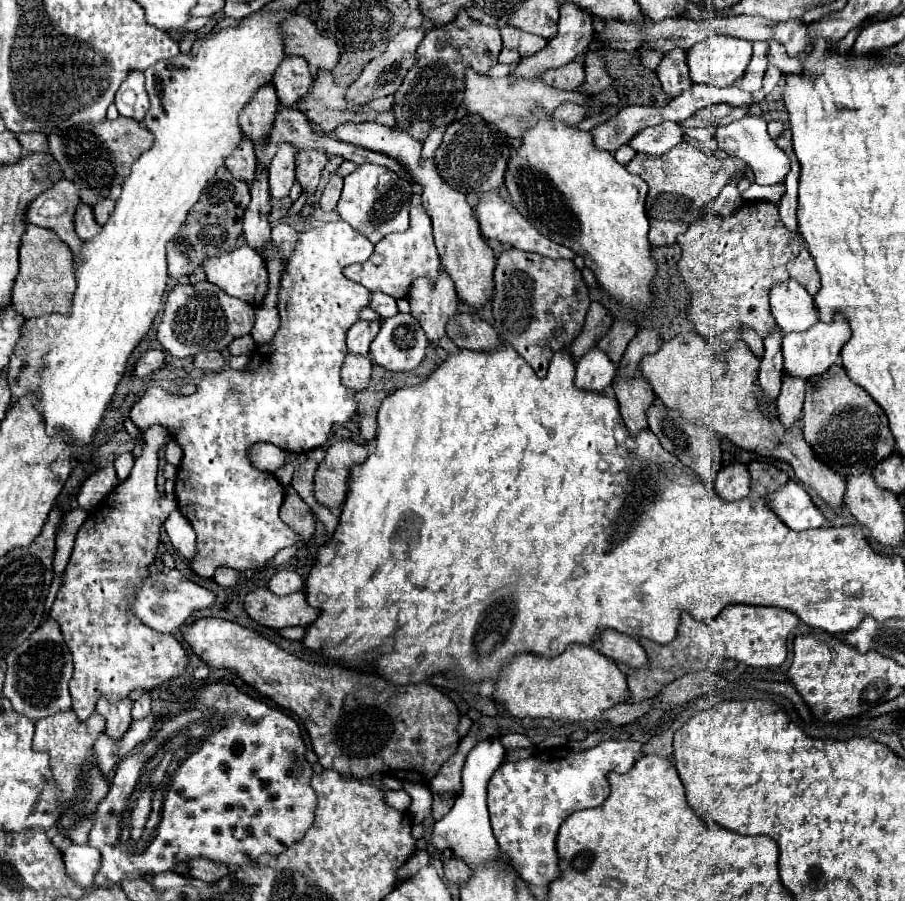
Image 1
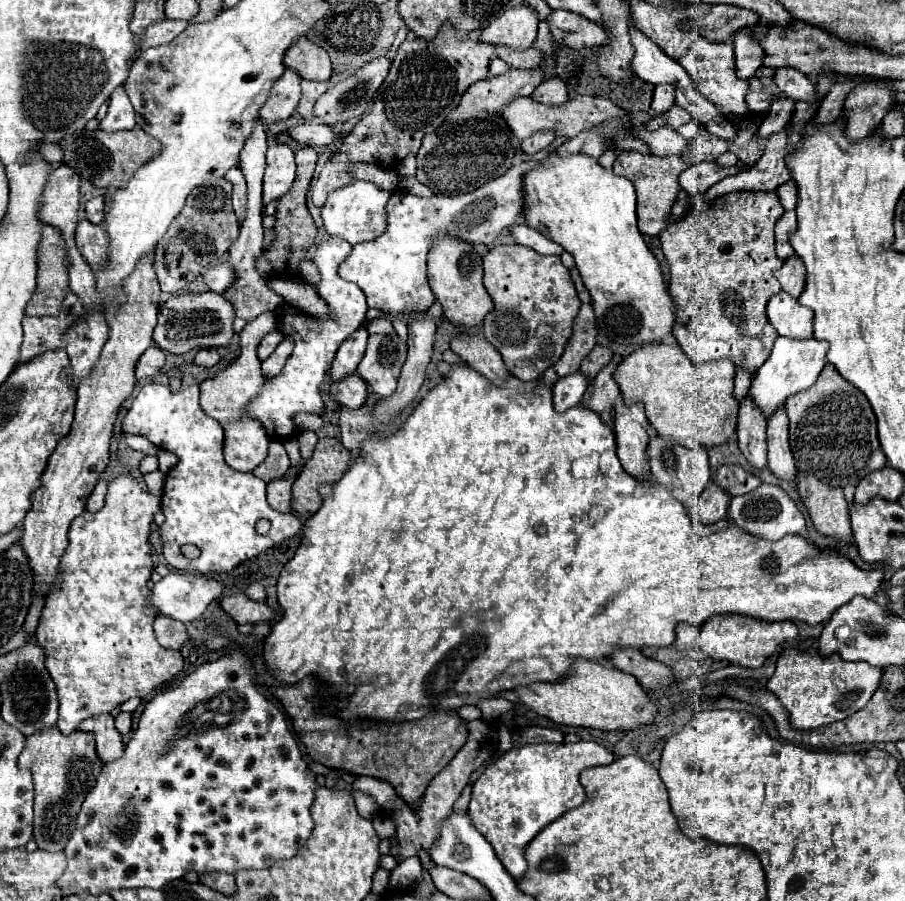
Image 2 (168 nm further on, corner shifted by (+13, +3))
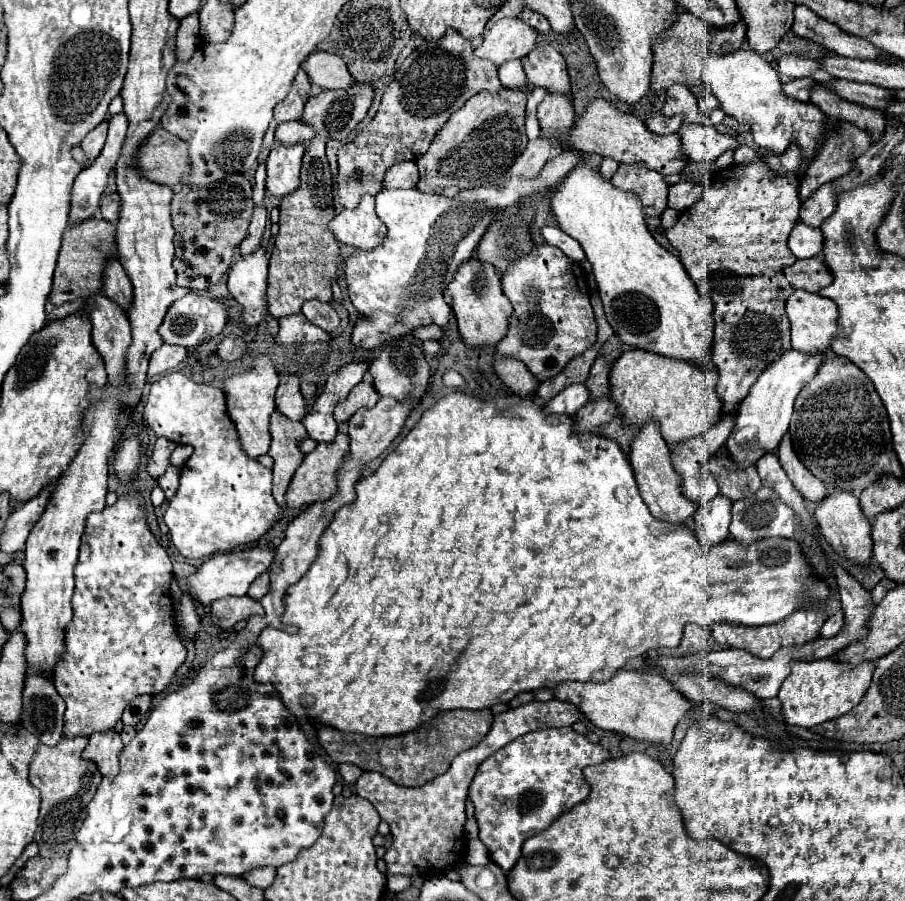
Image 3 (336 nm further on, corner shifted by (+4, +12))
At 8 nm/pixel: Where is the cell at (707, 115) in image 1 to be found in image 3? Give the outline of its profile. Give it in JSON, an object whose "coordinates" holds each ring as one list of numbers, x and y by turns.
{"coordinates":[[655,115,651,119,647,119,647,129,655,135,671,135,671,133,677,133,679,127,681,127,681,121,679,117,665,117,665,115]]}

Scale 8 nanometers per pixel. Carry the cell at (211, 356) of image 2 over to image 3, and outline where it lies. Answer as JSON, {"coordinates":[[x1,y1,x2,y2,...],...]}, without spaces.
{"coordinates":[[229,335,225,337,219,347,217,347,217,355,225,361,235,361,235,359,241,359,243,353,247,351,247,343,241,339,241,337,235,337,235,335]]}

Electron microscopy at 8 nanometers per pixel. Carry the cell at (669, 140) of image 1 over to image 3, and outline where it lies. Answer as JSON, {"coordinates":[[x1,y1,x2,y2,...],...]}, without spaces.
{"coordinates":[[681,125,679,135,683,139,683,151,689,161,703,163,715,161,725,151,735,151,739,141,719,133,713,125]]}

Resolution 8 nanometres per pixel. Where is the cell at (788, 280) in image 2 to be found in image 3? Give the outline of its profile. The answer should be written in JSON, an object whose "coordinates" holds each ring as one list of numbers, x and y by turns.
{"coordinates":[[803,259,795,261,791,267,783,269,783,275,795,289,805,291,821,291,823,287,833,283,833,275,823,259]]}

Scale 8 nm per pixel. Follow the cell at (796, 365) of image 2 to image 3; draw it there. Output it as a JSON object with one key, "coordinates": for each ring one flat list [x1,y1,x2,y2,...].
{"coordinates":[[791,349,783,353,783,357,775,361,775,365,767,367,761,373,759,381,751,387,751,393,743,399,743,405,739,405,733,417,733,431,725,443,733,463,737,463,739,467,751,467,763,455,777,449,789,429,795,397,799,395,799,389,817,373,821,361,823,357,803,357,803,353,795,353]]}

